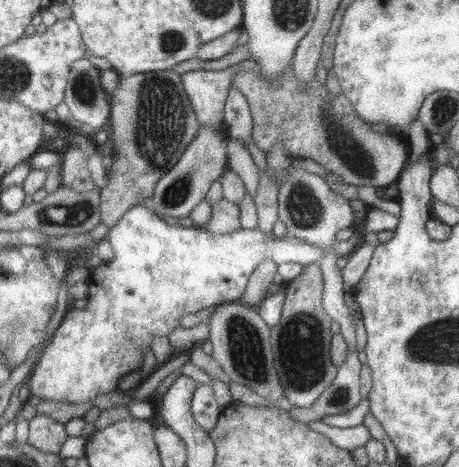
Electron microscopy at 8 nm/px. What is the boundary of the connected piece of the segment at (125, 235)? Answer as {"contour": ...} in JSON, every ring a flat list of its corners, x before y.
{"contour":[[144,203,135,204,131,206,125,212,125,215,119,220,116,225,110,229,105,238,112,245,115,258,109,260,109,262,103,262,100,266,90,270,90,274,86,279,88,283,88,304,85,309,77,309,75,307,70,307,66,312,62,324,55,330,51,337,51,341,43,347,39,355,39,359,35,364,33,369,33,377,29,380,30,385,30,396,37,395,41,399,51,399,53,401,63,401,63,402,85,402,91,399,95,399,97,395,104,393,109,393,110,391,115,391,118,389,118,381,121,379,125,373,131,372,133,369,137,369,139,362,144,358,144,349,149,348,151,344,152,335,160,335,163,337,168,337,170,329,179,326,179,318,185,313,196,313,202,309,211,309,214,305,227,302,229,300,238,300,243,295,246,290,249,278,251,274,257,269,257,266,266,259,275,261,277,265,280,263,299,263,301,265,307,265,310,263,319,262,320,259,328,253,326,247,325,250,316,246,312,243,307,243,302,239,292,236,286,236,283,238,275,237,273,233,267,235,259,229,239,229,238,231,227,233,227,234,211,234,207,232,202,227,183,227,178,225,169,225,168,222,161,219,150,206]]}

